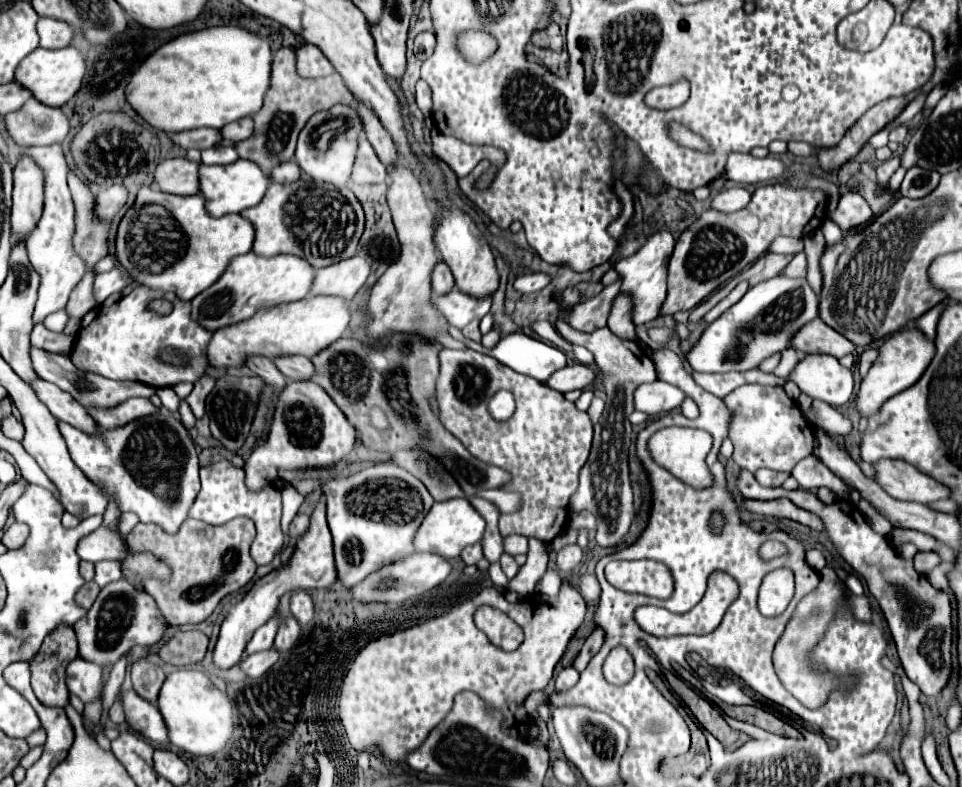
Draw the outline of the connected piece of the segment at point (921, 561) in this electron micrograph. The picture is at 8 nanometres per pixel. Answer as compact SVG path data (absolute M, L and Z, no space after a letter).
M918 551L916 555L914 555L914 567L920 571L920 573L928 573L928 571L932 571L936 565L940 565L940 555L938 553L922 553L922 551Z

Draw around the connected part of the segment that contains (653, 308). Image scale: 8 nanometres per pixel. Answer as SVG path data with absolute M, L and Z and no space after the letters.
M668 229L656 231L634 255L624 257L614 265L614 269L622 277L620 291L624 295L630 295L632 299L632 321L636 327L648 321L654 321L658 317L658 309L666 297L666 269L668 269L668 259L672 255L675 243L676 240Z

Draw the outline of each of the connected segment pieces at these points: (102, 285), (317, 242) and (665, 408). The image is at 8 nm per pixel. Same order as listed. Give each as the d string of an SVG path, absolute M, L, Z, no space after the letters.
M114 267L112 271L96 275L96 281L94 281L94 299L96 299L96 303L100 305L112 293L120 293L126 287L126 279L128 279L128 275L122 267Z
M298 179L294 183L270 183L268 195L250 209L240 213L252 221L256 241L252 251L264 257L292 253L308 259L314 269L334 265L356 253L364 233L364 209L350 189L340 189L330 183Z
M654 381L648 385L640 385L636 389L634 405L638 411L644 411L648 415L662 415L678 409L686 399L686 393L670 383L664 381Z

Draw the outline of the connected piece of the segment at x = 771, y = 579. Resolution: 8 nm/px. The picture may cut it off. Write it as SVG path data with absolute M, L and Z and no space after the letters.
M788 567L768 573L760 587L760 613L766 617L780 615L794 595L794 573Z

